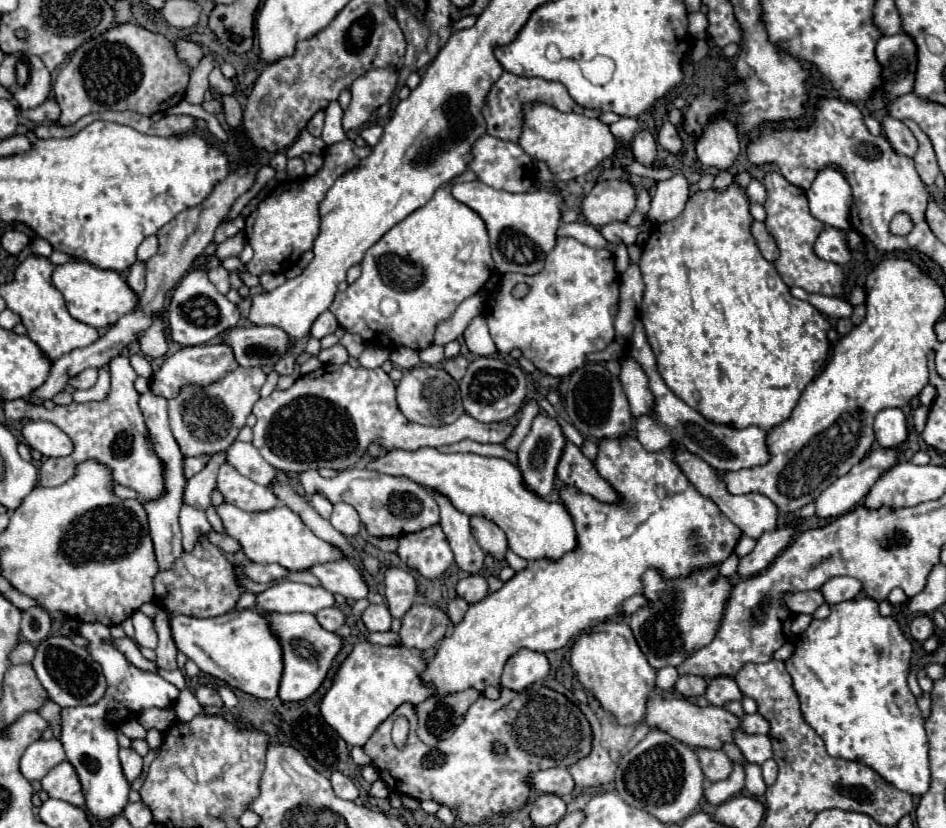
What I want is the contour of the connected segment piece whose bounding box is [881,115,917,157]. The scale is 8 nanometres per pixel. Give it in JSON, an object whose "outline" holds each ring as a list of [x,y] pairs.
{"outline":[[[885,117],[881,121],[883,125],[883,133],[885,137],[891,141],[893,149],[899,153],[899,155],[907,155],[907,157],[913,157],[917,153],[917,139],[913,137],[913,133],[899,121],[899,119],[893,119],[893,117]]]}

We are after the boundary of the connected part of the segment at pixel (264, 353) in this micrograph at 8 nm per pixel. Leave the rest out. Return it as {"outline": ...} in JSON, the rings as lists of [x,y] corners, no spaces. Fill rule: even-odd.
{"outline":[[[235,327],[223,341],[233,347],[235,359],[243,367],[273,369],[285,351],[295,349],[295,341],[279,327]]]}

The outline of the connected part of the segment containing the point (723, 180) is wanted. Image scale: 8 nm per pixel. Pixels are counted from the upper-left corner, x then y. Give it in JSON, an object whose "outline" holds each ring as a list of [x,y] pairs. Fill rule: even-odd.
{"outline":[[[719,171],[715,181],[713,181],[713,189],[715,191],[725,191],[731,183],[733,183],[733,175],[729,171]]]}

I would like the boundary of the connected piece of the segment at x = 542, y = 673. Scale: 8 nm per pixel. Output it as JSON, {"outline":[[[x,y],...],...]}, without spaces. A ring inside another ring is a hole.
{"outline":[[[521,649],[517,651],[517,655],[509,657],[501,675],[501,685],[513,691],[523,691],[531,683],[543,681],[547,673],[549,673],[549,659],[545,657],[545,653]]]}

